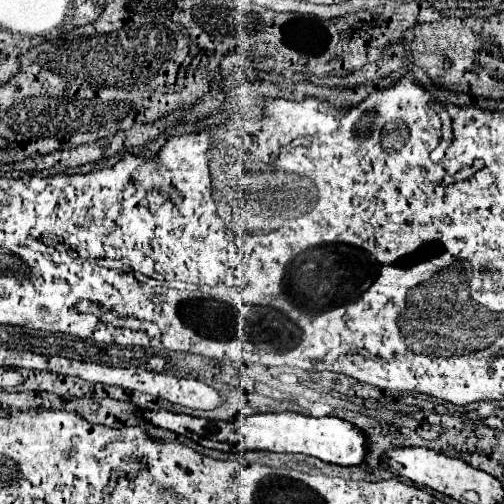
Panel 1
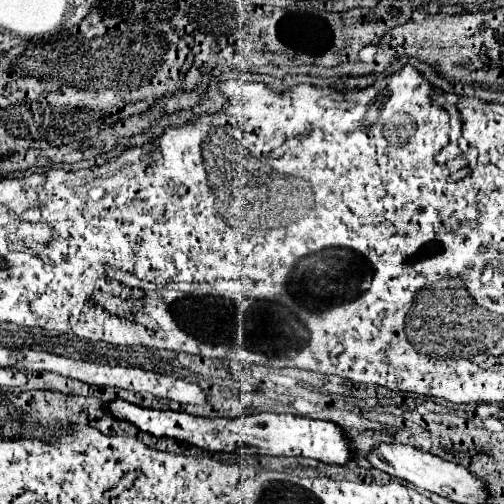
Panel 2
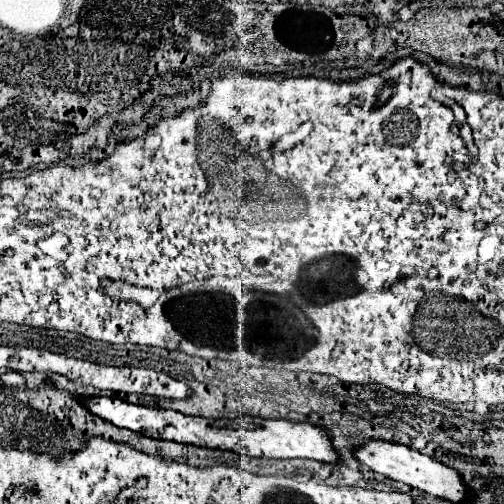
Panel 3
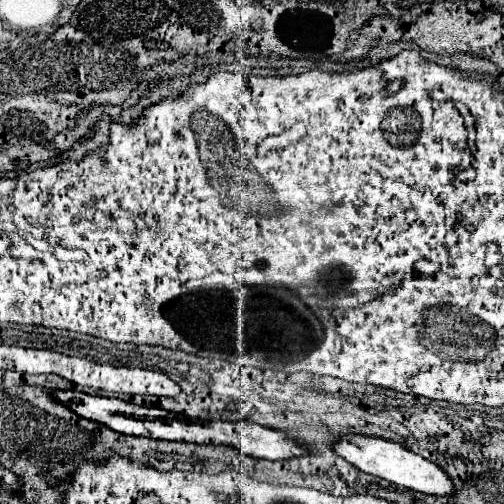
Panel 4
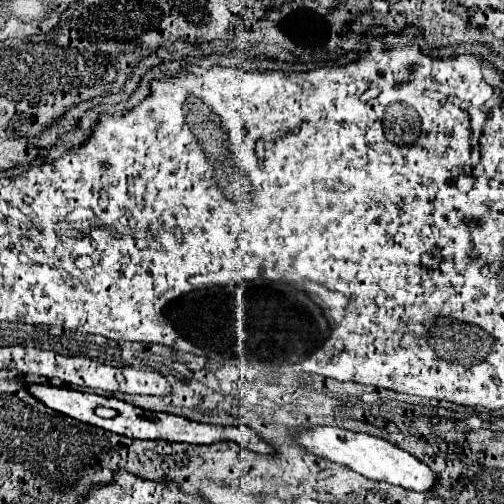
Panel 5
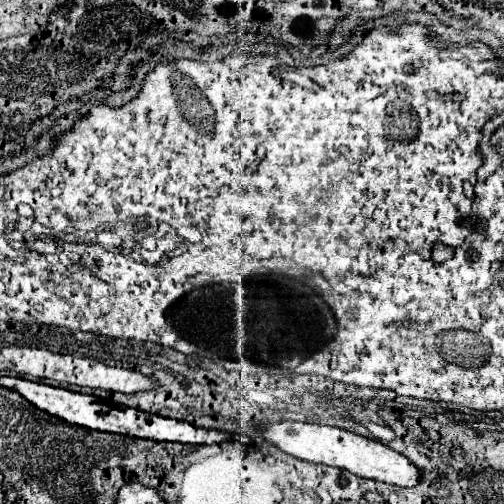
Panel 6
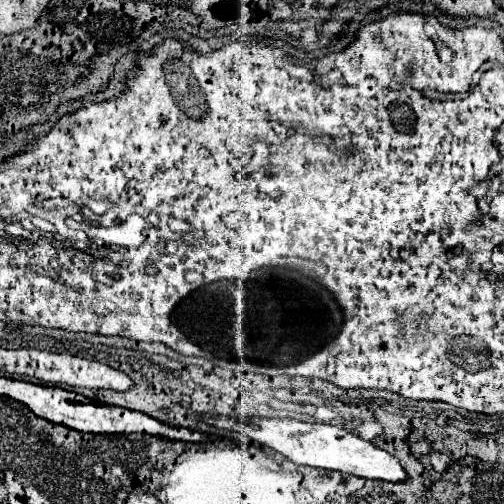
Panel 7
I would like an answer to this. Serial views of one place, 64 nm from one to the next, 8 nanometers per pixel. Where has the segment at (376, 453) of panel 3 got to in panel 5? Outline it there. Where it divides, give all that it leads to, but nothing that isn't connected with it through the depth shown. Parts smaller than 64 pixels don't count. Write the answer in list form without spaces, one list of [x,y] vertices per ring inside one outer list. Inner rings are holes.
[[[314,426],[308,430],[300,428],[294,436],[296,436],[300,448],[304,448],[320,458],[328,458],[332,462],[344,464],[366,478],[384,480],[388,484],[396,484],[396,486],[402,486],[402,488],[414,490],[414,492],[430,492],[434,486],[438,486],[438,476],[434,476],[434,470],[430,466],[426,466],[416,456],[412,456],[410,452],[398,448],[396,444],[392,444],[384,438],[350,432],[350,430],[342,430],[336,426],[318,426],[318,428]]]

